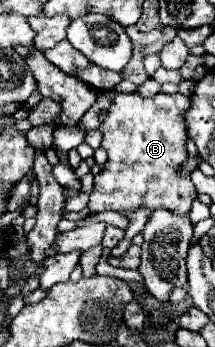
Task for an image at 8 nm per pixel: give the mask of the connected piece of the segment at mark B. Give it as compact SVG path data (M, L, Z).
M159 92L155 98L143 98L139 94L115 94L111 96L107 116L99 124L103 134L101 148L109 152L103 172L95 176L95 188L91 192L89 210L115 210L129 218L125 232L139 234L145 228L145 220L153 208L165 206L171 212L185 214L191 210L191 202L197 192L193 182L179 176L179 170L187 162L187 130L183 116L191 106L189 96Z

